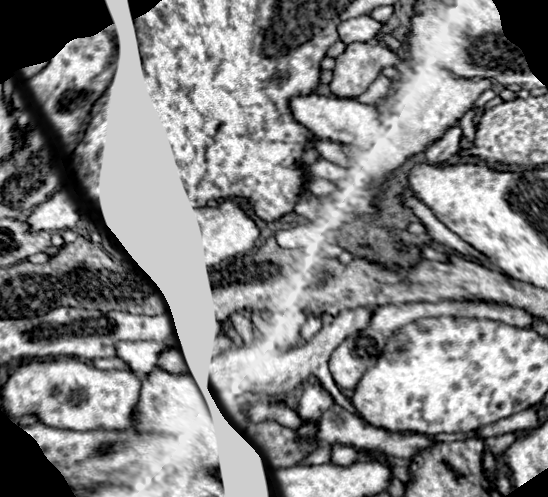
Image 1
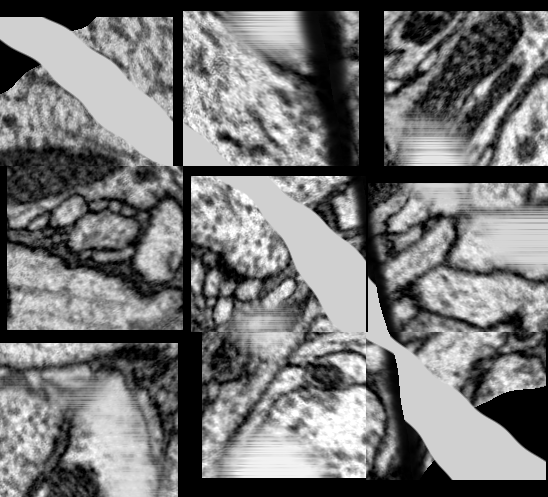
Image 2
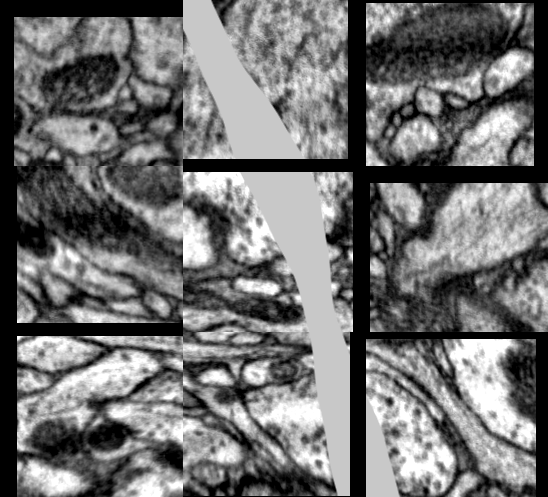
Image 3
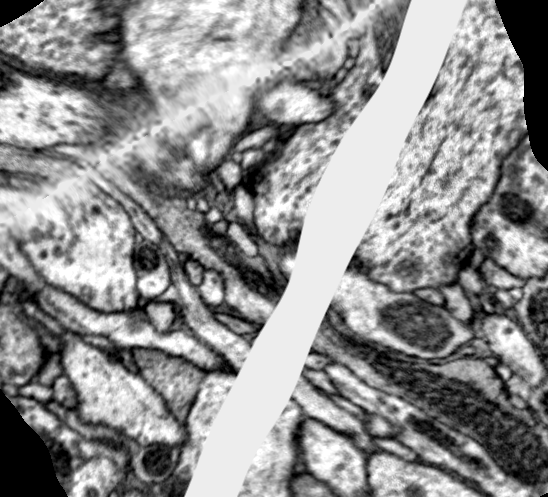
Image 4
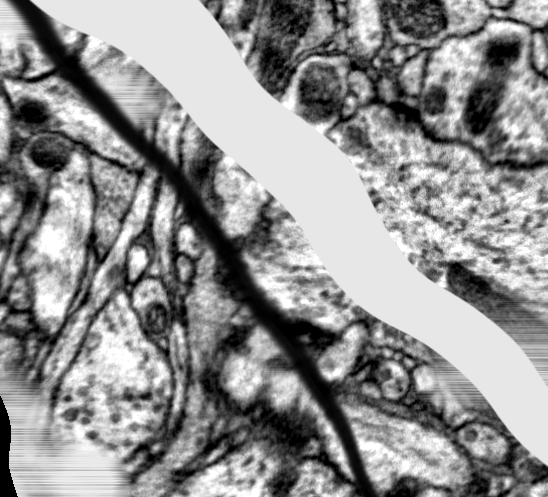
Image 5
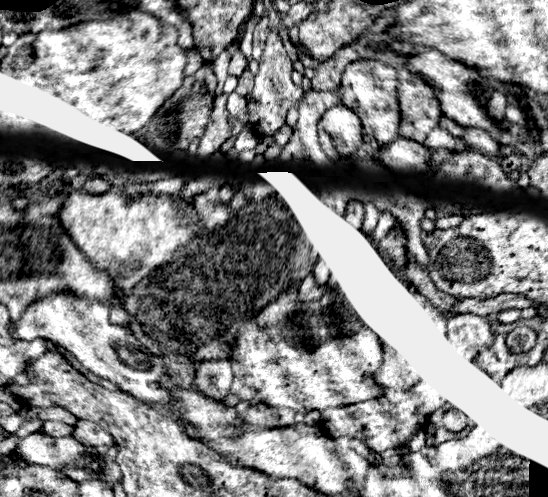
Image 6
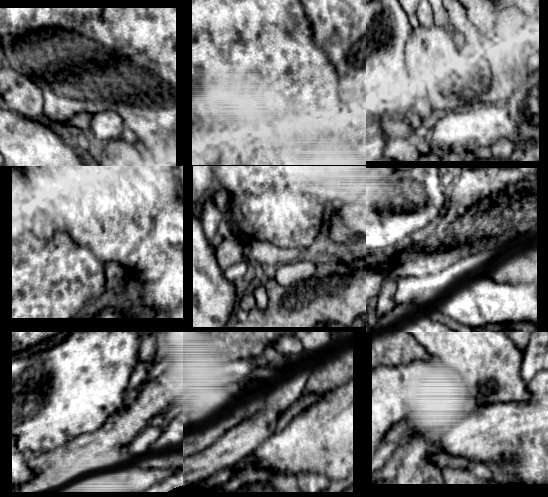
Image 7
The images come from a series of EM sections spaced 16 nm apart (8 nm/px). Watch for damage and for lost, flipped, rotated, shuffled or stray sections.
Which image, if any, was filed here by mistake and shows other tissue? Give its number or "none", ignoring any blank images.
6

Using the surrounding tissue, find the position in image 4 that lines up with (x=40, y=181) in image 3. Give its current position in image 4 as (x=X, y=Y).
(x=465, y=406)

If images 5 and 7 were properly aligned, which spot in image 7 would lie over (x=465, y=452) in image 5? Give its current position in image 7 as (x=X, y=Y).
(x=17, y=113)

